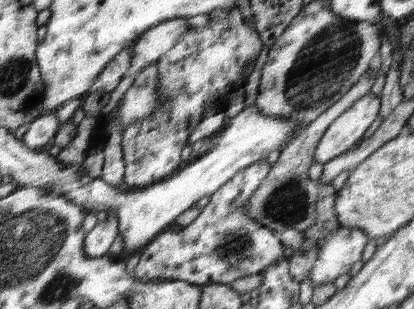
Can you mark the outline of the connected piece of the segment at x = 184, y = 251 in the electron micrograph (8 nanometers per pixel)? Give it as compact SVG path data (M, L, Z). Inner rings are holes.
M266 160L252 163L248 168L239 170L226 185L219 186L215 193L210 195L210 201L198 217L187 226L168 228L160 237L157 237L141 252L141 259L136 267L135 276L138 280L184 280L194 285L216 284L230 285L239 278L262 273L268 266L280 260L286 248L282 248L280 238L271 228L262 226L253 218L247 216L243 204L245 200L260 186L271 169Z

